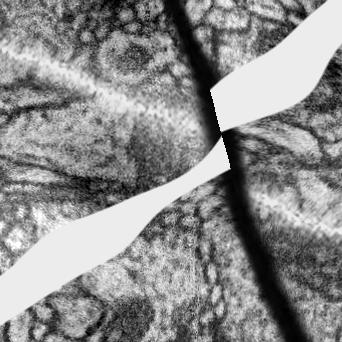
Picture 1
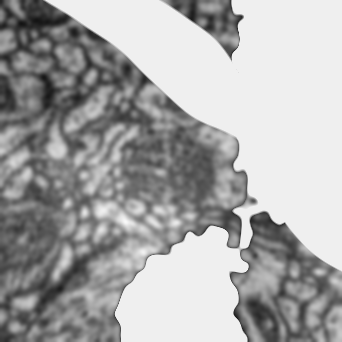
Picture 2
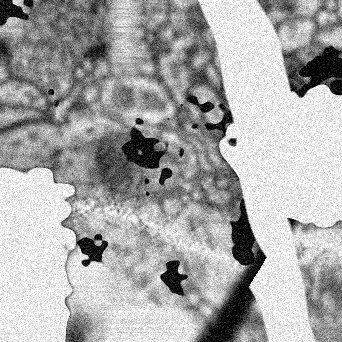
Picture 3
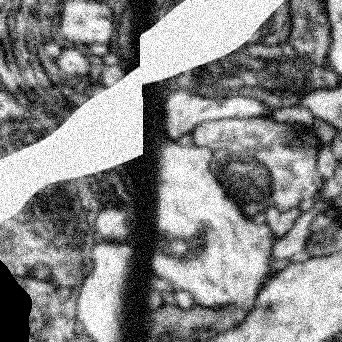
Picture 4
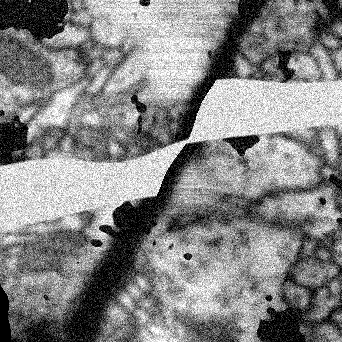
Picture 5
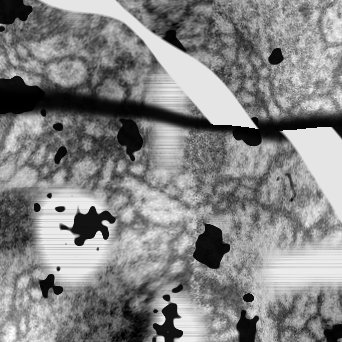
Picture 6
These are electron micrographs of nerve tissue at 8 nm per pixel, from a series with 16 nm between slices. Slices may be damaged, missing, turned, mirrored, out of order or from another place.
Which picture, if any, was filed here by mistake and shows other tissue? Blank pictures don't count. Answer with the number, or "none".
4

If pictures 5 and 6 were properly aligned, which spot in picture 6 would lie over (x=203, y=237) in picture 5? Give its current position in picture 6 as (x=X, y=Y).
(x=231, y=220)

